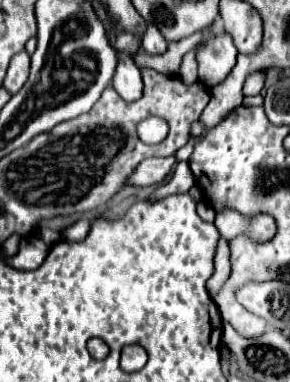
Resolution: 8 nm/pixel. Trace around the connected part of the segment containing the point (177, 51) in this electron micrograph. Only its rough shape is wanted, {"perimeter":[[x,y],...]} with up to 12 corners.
{"perimeter":[[207,33],[171,43],[165,55],[149,57],[142,46],[133,56],[139,67],[175,75],[187,51],[197,49]]}

